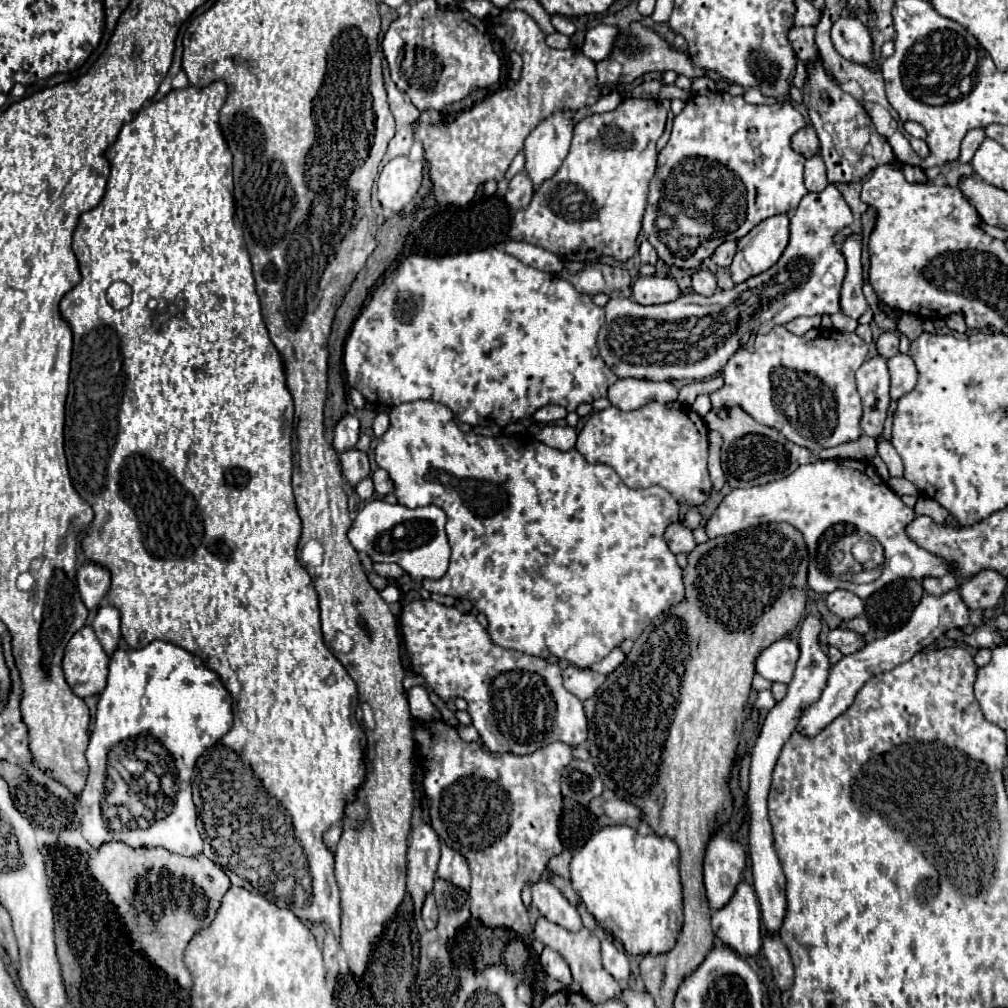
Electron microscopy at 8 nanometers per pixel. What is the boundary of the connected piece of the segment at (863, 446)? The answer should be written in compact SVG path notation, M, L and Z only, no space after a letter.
M860 437L858 441L854 443L844 443L844 445L838 445L838 447L832 447L832 449L824 449L818 453L818 457L822 459L866 459L866 461L872 461L878 453L878 441L872 439L872 437Z

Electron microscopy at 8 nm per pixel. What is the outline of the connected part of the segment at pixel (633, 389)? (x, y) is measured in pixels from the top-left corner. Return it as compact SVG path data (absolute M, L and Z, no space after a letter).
M618 379L612 389L608 389L608 399L612 397L612 405L620 411L634 411L644 407L650 401L676 401L678 389L668 383L652 383L652 381L638 381L638 379Z

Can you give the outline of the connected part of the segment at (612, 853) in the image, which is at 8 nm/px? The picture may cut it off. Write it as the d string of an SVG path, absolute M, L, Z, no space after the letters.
M606 827L594 833L586 845L574 853L570 861L572 887L584 901L586 909L596 917L600 927L624 945L632 955L660 955L676 945L678 931L682 925L682 885L678 873L678 847L672 839L660 837L656 833L640 835L632 827Z

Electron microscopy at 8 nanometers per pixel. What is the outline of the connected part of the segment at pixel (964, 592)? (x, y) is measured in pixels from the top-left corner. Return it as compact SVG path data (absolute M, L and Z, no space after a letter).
M988 569L964 581L960 585L960 597L968 609L992 609L998 603L1004 587L1004 577Z

